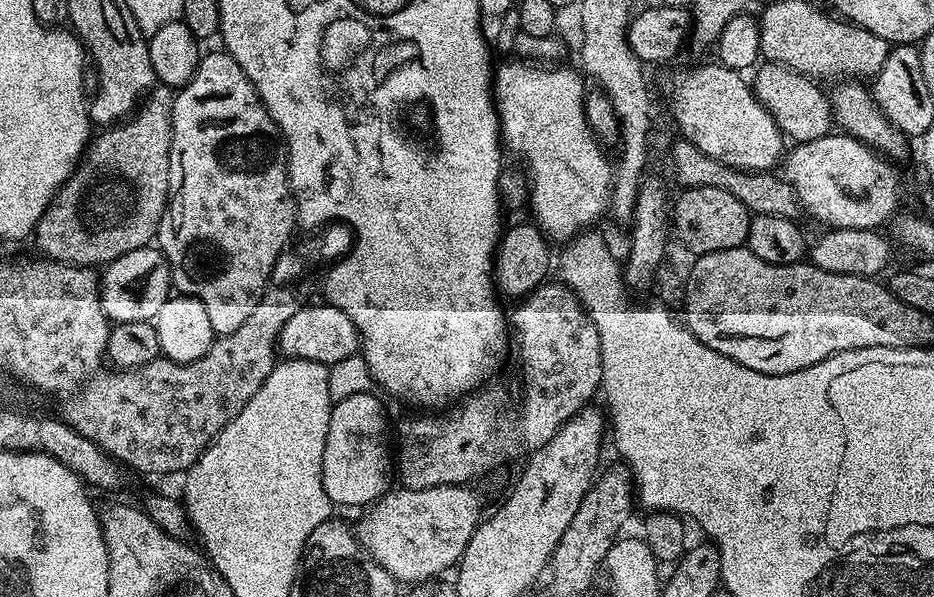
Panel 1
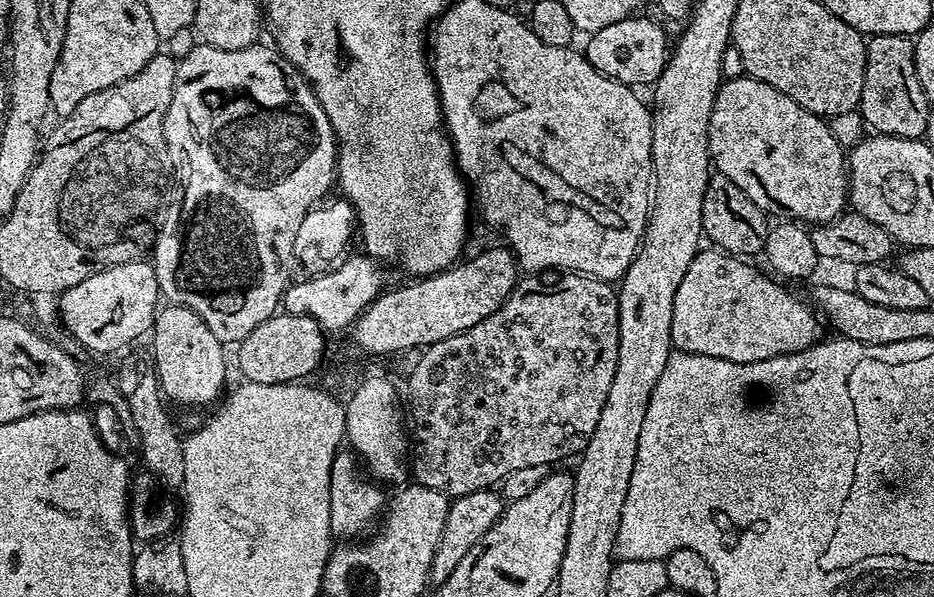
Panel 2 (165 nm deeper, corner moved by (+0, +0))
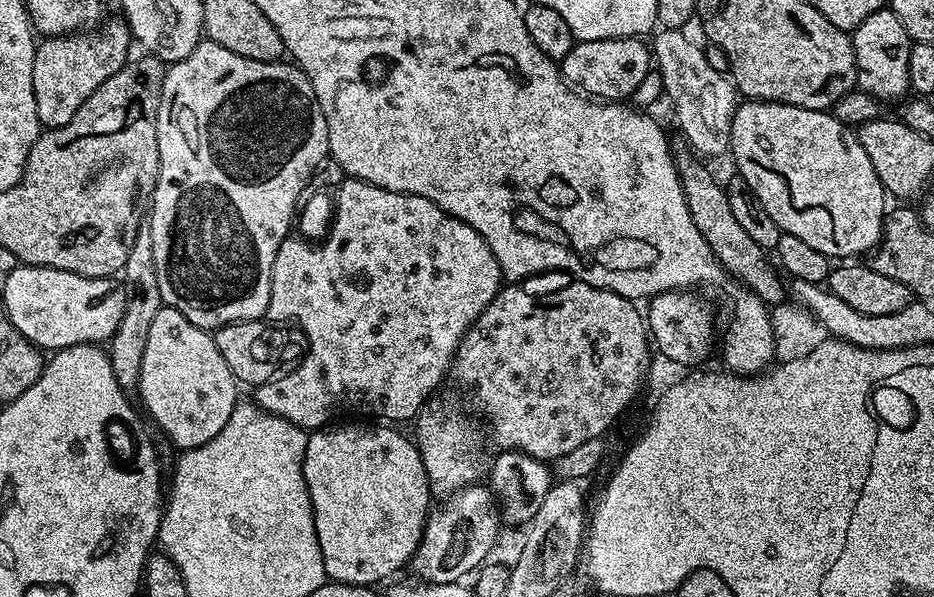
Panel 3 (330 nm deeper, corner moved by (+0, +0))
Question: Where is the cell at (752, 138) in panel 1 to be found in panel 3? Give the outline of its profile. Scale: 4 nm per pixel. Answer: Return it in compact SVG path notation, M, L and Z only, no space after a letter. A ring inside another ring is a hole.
M745 99L737 107L733 116L731 156L733 162L736 163L737 170L740 171L737 172L739 179L744 180L746 186L758 198L758 202L762 202L762 206L766 206L766 214L770 214L770 218L774 218L774 222L780 227L783 235L802 238L802 242L814 246L814 250L818 250L823 256L829 258L835 258L835 256L844 256L840 258L860 258L863 257L860 256L863 252L865 254L871 253L876 245L880 243L880 237L884 235L884 217L886 215L884 187L878 178L878 174L874 174L874 166L870 163L870 157L866 155L866 150L862 150L859 135L851 127L841 124L831 111L819 112L818 110L810 110L793 104L783 104L773 100Z

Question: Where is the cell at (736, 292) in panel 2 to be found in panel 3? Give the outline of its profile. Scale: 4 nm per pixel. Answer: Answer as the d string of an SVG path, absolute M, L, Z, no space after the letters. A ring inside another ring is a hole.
M677 290L674 292L659 292L657 296L653 296L651 297L651 299L647 301L648 312L646 308L646 323L648 325L648 331L650 333L651 343L654 345L655 351L657 348L657 350L660 351L661 354L664 355L665 358L668 359L669 362L672 364L696 364L692 366L700 366L700 365L703 365L700 363L702 363L703 360L706 359L707 356L711 354L711 352L714 352L714 345L717 343L717 340L718 340L718 328L716 332L715 326L712 325L712 312L710 309L708 309L707 302L704 300L699 300L699 298L696 297L695 295L699 296L697 295L695 291L692 291L692 290Z

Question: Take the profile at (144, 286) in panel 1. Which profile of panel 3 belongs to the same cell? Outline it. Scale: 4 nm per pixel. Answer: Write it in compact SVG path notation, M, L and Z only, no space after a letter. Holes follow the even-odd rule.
M20 264L14 271L5 275L2 282L4 282L2 303L6 306L10 322L14 322L16 329L41 350L47 348L59 350L75 344L99 345L101 342L107 342L116 333L118 322L122 322L122 310L126 310L128 290L112 278L92 280L89 276L79 276L66 270Z

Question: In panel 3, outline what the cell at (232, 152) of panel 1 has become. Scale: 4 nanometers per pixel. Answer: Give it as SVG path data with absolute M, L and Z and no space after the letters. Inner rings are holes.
M204 38L194 46L190 54L186 54L186 58L175 61L164 74L162 98L158 102L156 119L160 169L156 188L150 197L150 219L146 227L152 231L154 266L158 266L158 290L165 305L178 310L186 319L194 322L194 326L205 330L215 330L244 320L258 320L267 313L274 274L274 257L278 254L278 246L282 246L282 242L289 239L288 227L291 224L293 227L297 219L298 205L305 195L304 187L311 182L312 175L315 174L316 167L323 162L324 156L326 160L329 155L328 127L326 118L318 106L314 86L310 86L308 76L296 67L295 63L284 63L258 62L254 58L242 58L242 54L234 54L234 50L226 50L226 46Z

